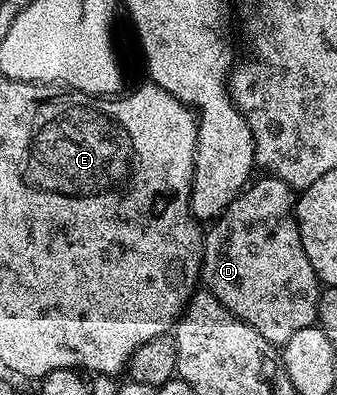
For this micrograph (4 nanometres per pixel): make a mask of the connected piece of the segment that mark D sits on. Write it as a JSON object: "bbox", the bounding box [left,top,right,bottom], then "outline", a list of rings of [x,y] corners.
{"bbox":[200,177,320,345],"outline":[[[273,177],[255,178],[209,224],[202,245],[202,273],[200,283],[226,306],[240,321],[252,325],[264,341],[281,345],[288,342],[292,333],[315,326],[318,322],[318,296],[320,280],[304,253],[296,214],[296,192],[284,181]]]}

